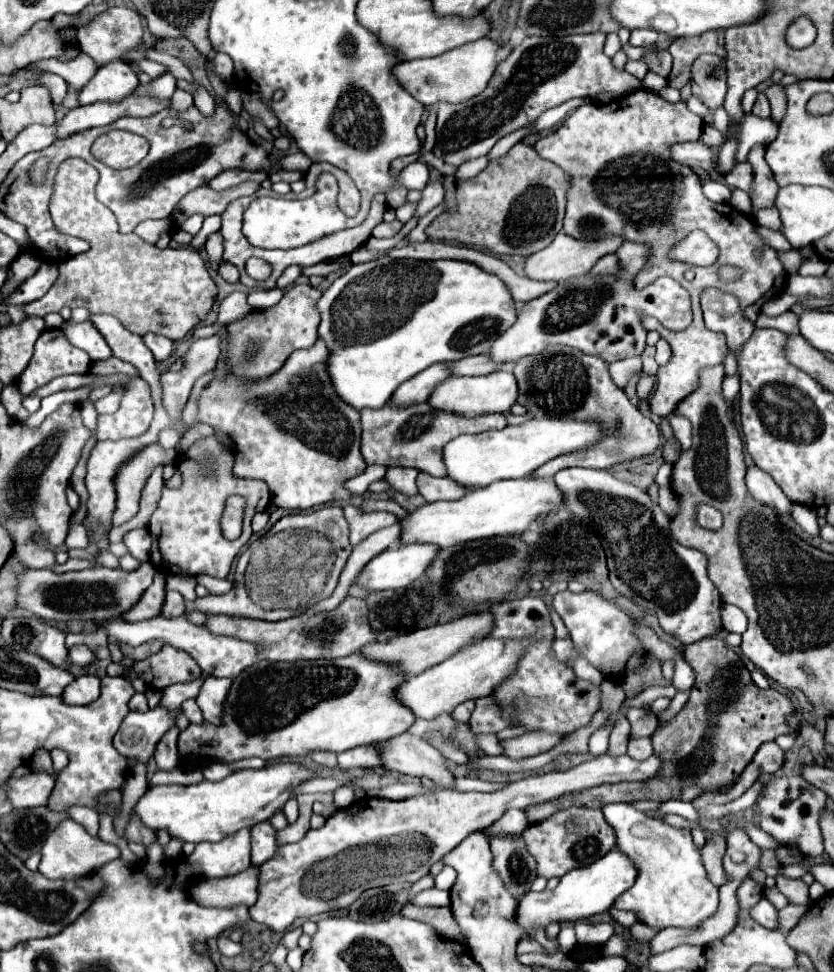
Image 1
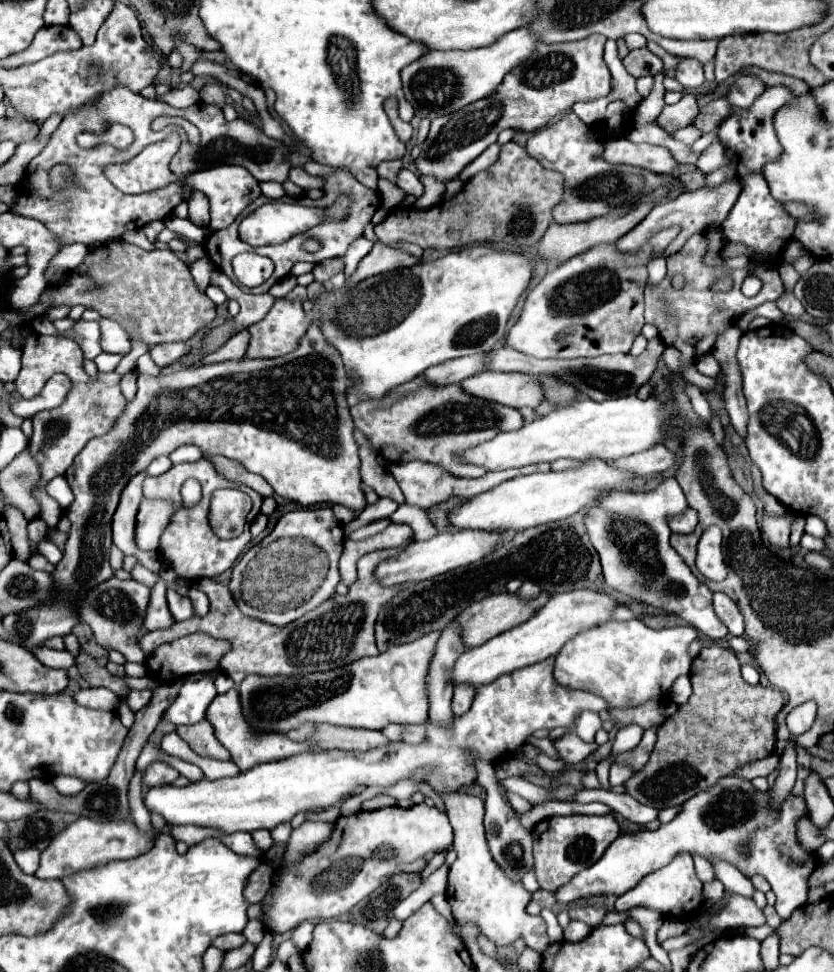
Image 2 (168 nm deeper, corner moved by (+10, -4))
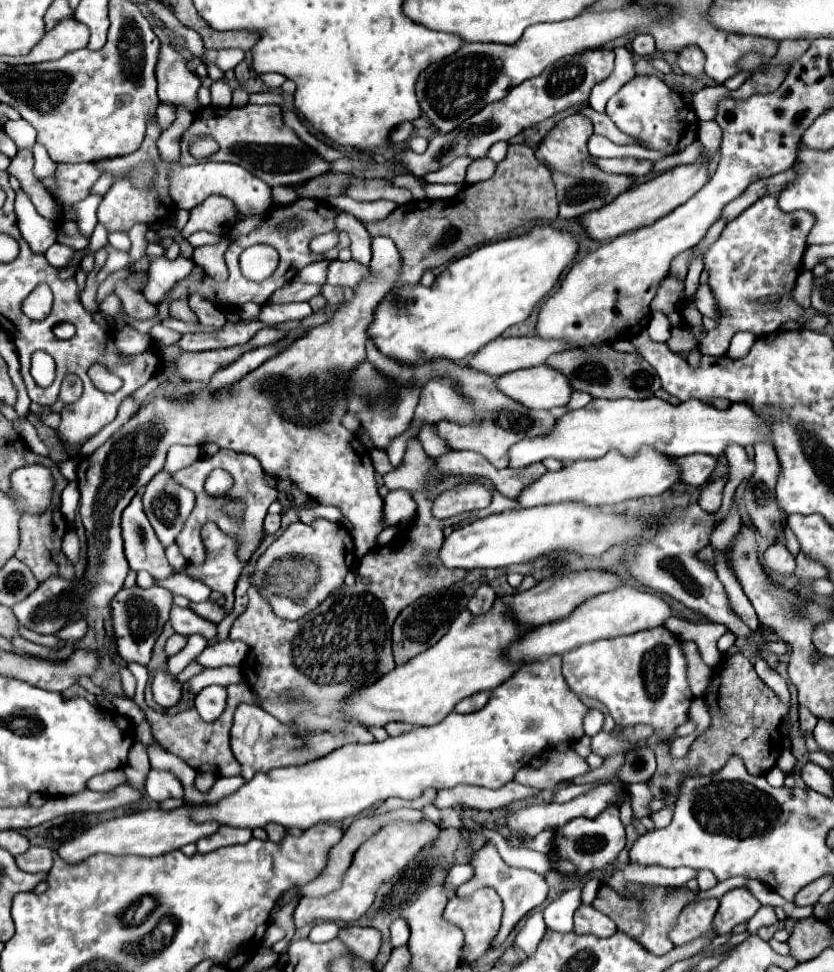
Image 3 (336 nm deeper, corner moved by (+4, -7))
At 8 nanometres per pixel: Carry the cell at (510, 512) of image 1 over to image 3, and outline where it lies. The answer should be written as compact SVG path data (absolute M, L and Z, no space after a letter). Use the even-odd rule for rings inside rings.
M642 449L636 457L626 459L620 453L606 453L600 459L578 459L568 463L560 471L548 471L540 479L532 481L516 497L516 509L528 509L552 503L582 503L588 507L608 507L626 499L660 495L672 487L678 479L676 465L654 449Z

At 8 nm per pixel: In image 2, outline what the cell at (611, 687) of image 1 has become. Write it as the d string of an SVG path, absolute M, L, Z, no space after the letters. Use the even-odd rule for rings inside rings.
M582 712L578 722L576 722L576 728L574 732L584 740L584 742L592 742L594 740L594 734L602 728L602 720L598 718L596 712Z

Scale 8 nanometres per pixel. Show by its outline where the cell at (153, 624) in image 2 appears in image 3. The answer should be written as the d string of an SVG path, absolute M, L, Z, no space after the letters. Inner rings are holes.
M172 605L172 609L170 609L170 625L180 635L202 633L206 639L212 639L216 635L214 623L202 621L202 617L196 617L190 609L182 609L178 605Z

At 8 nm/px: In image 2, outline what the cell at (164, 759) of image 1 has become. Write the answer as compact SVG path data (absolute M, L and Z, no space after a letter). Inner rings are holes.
M154 762L148 766L148 770L144 772L144 784L148 788L154 786L164 786L164 784L172 784L178 778L178 770L174 770L172 766L164 764L164 762Z

